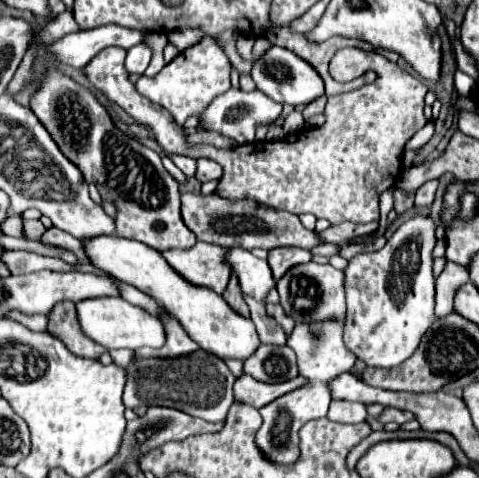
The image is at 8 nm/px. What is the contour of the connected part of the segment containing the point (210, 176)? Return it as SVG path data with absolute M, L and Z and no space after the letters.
M200 158L196 162L196 178L200 182L208 182L208 180L218 180L222 176L222 168L216 162L210 162L206 158Z

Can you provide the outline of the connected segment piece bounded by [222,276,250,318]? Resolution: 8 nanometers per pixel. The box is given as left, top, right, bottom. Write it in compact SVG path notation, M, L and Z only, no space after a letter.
M234 276L230 278L230 284L228 284L226 292L222 294L222 298L224 298L226 304L228 304L234 312L238 312L240 316L244 316L244 318L250 316L250 312L246 310L246 302L242 302L242 290L240 290L240 286L238 286L238 280L236 280Z

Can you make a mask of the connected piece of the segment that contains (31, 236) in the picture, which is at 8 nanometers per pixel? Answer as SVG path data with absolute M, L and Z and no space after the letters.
M26 220L22 232L24 232L24 238L26 238L26 240L40 242L42 234L46 232L46 228L44 228L44 224L42 224L40 220Z

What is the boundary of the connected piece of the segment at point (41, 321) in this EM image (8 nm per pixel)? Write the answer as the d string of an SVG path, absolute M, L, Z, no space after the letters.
M12 310L12 312L6 314L6 318L20 322L22 326L26 326L26 328L32 330L32 332L44 332L44 330L46 330L46 316L42 316L42 314L28 316L28 314L22 314L22 312L18 312L18 310Z

